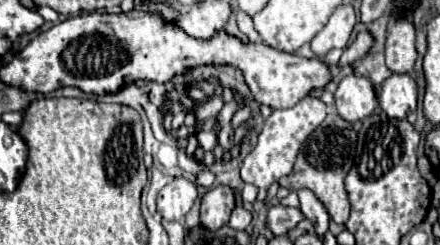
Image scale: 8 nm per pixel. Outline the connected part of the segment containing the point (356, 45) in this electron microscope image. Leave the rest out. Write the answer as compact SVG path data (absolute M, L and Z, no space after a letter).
M369 32L357 34L357 38L353 40L353 44L351 44L351 46L343 52L343 56L339 58L337 66L343 68L343 66L347 66L347 64L351 64L351 62L355 62L355 60L359 60L359 58L363 58L363 56L371 50L371 46L373 46L373 36L371 36Z

